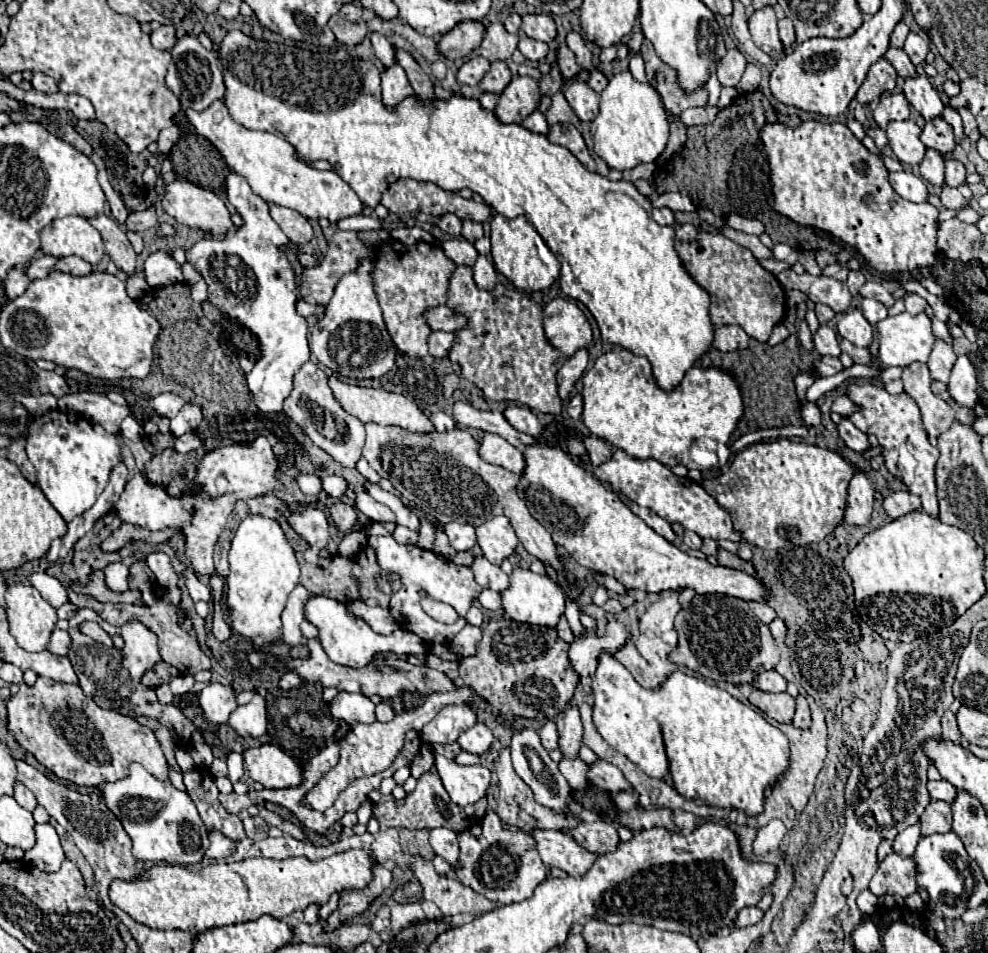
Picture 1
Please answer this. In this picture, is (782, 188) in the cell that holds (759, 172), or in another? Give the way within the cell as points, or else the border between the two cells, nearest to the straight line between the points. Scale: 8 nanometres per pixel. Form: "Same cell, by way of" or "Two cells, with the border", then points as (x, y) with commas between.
Two cells, with the border (761, 137), (762, 144), (764, 144), (766, 149), (766, 156), (768, 156), (769, 160), (775, 211), (799, 225), (813, 228), (818, 232)

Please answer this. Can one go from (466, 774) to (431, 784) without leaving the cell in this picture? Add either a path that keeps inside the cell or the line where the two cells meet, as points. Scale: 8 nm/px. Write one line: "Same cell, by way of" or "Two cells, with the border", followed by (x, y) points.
Two cells, with the border (434, 768), (439, 772), (443, 787), (449, 793), (453, 803), (467, 806), (487, 797)

